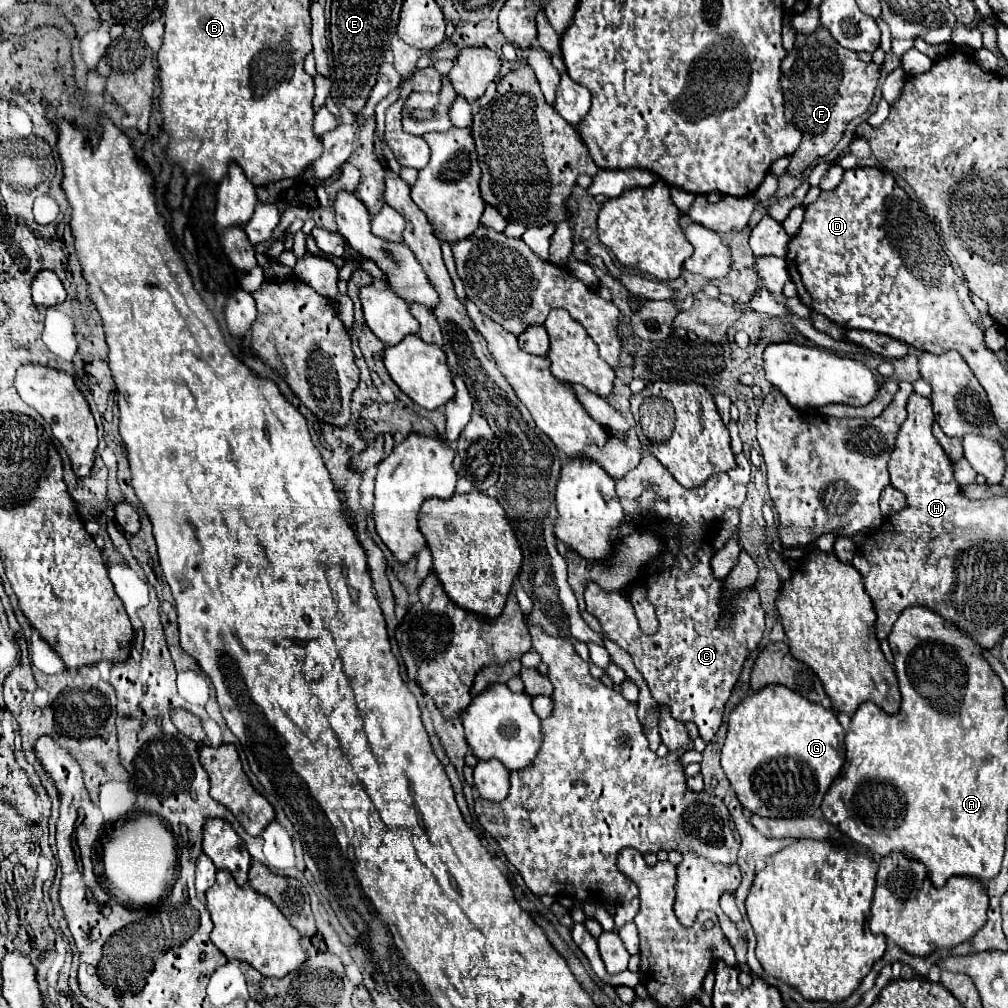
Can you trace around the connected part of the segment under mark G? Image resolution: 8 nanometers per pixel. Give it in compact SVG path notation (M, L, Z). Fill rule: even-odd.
M766 685L746 695L728 717L728 733L722 747L722 769L736 791L740 803L750 813L762 817L814 815L830 783L844 765L844 729L834 711L812 703L784 685Z

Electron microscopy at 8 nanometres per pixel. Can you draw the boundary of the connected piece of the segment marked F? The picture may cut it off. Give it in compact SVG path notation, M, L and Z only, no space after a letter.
M818 27L812 35L796 33L794 49L782 61L782 91L784 91L786 119L802 133L802 143L796 149L796 153L790 157L790 165L788 165L790 177L800 179L812 161L828 155L834 149L834 145L842 139L846 125L854 117L864 115L868 111L872 97L874 97L874 89L878 85L878 79L880 79L880 67L876 63L860 61L854 51L840 47L832 39L832 35L828 35L828 31L824 31L824 27Z

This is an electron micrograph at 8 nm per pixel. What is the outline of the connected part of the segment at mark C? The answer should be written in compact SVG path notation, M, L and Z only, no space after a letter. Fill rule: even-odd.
M646 451L640 465L616 483L616 493L625 513L625 521L620 525L620 539L640 527L662 541L660 555L654 557L642 569L640 577L632 581L632 585L642 585L646 589L646 599L656 609L660 629L656 635L644 635L640 631L628 589L606 591L598 583L588 583L584 591L586 611L600 621L604 635L632 657L636 669L640 669L648 683L652 697L658 703L668 705L672 717L680 723L692 721L704 743L710 743L722 723L724 705L740 677L742 665L758 647L764 633L764 611L754 587L740 591L740 595L732 595L732 603L736 603L736 611L732 611L734 625L726 629L716 627L720 621L724 583L712 573L710 561L714 557L714 547L710 539L705 539L709 527L722 520L728 505L738 507L740 501L744 501L746 485L732 483L728 473L720 473L712 475L712 479L700 487L686 489L676 483L676 479L650 451ZM646 485L654 487L656 501L643 516L636 499L642 495Z

